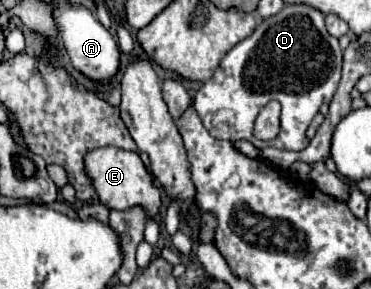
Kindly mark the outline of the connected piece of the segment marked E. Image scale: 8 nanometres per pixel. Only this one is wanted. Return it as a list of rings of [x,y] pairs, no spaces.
[[[103,146],[85,154],[85,172],[91,180],[101,204],[113,210],[127,210],[127,206],[143,206],[147,214],[155,216],[161,206],[161,192],[151,172],[143,166],[137,152],[127,152],[115,146]]]

